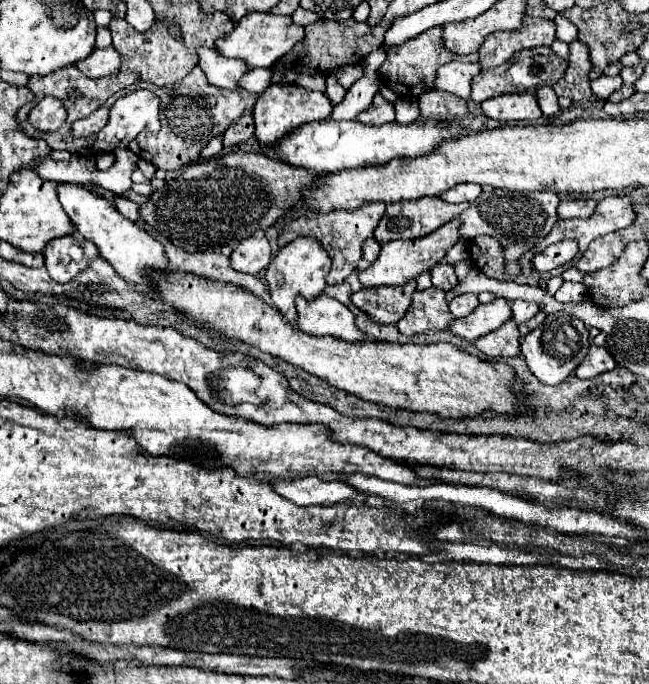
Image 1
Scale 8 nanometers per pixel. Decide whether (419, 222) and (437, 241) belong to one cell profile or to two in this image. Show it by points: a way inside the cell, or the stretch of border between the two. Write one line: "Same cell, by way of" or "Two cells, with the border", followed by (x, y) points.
Two cells, with the border (381, 245), (392, 240), (423, 238), (457, 217)

